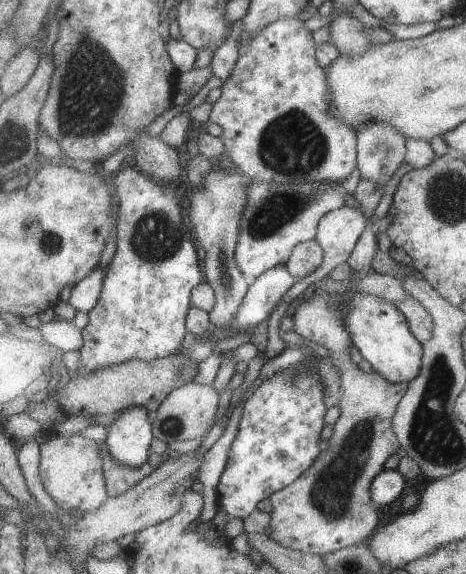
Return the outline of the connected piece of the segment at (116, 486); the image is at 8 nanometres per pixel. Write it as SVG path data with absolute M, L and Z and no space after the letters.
M97 439L99 448L103 450L103 458L105 458L105 470L107 479L108 493L111 496L123 496L129 490L135 488L146 476L149 476L155 469L151 464L145 464L143 468L131 468L131 466L123 466L121 462L117 462L113 458L113 454L109 452L106 441Z

